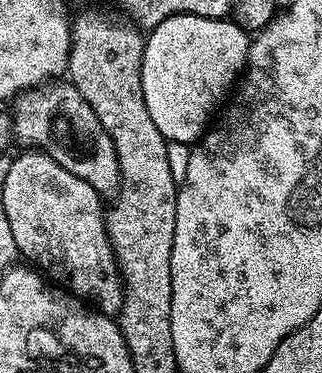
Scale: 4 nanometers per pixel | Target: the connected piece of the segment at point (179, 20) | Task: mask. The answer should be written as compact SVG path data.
M172 16L159 22L159 26L155 26L145 36L145 53L141 63L143 102L147 102L151 122L155 122L166 142L174 140L192 145L201 139L218 111L217 103L230 95L231 89L244 73L245 65L249 63L250 43L250 33L229 18L216 20L198 16Z

